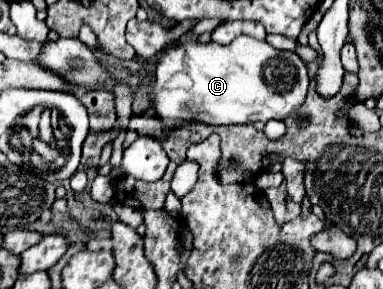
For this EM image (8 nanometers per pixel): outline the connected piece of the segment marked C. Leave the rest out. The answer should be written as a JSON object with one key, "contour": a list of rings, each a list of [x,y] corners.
{"contour":[[[248,35],[236,37],[230,45],[184,39],[168,47],[158,59],[152,105],[166,131],[190,123],[246,125],[286,119],[304,103],[306,91],[306,65],[294,51],[274,49]]]}

